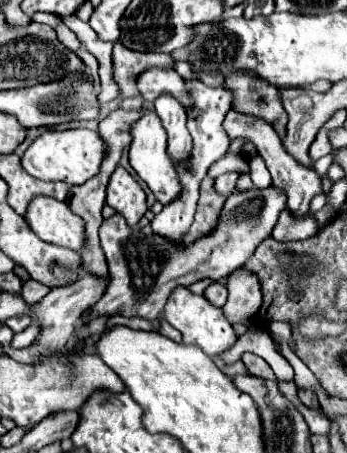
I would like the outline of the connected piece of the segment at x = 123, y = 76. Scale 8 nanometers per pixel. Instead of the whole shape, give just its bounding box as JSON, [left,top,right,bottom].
[99,42,173,118]

